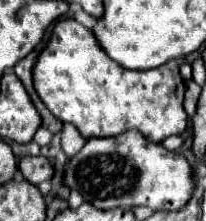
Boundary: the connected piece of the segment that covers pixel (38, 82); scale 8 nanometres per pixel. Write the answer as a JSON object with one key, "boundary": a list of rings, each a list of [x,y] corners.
{"boundary":[[[65,17],[55,23],[51,39],[39,53],[39,59],[33,67],[33,85],[41,101],[47,105],[47,109],[59,121],[73,123],[85,139],[113,137],[129,129],[137,129],[139,133],[143,133],[145,139],[161,143],[165,137],[179,135],[187,129],[187,113],[183,109],[185,83],[179,75],[177,61],[169,61],[161,65],[161,69],[147,69],[145,73],[133,73],[131,69],[123,69],[113,59],[105,57],[105,51],[97,47],[97,39],[93,37],[93,33],[71,17]]]}

